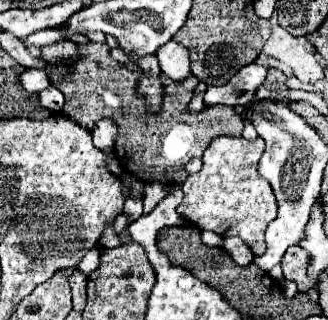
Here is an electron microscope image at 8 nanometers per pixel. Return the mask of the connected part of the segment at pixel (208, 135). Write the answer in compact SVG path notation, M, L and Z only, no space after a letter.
M87 42L77 44L77 58L63 62L61 66L47 64L47 74L51 86L59 88L65 96L65 104L61 112L69 116L79 126L93 130L95 122L101 118L113 118L117 124L115 138L115 156L121 168L141 182L161 182L161 184L181 184L187 178L185 164L191 158L203 156L205 148L215 136L241 136L243 132L243 116L235 112L235 108L217 104L205 106L201 112L189 112L189 102L193 90L197 88L197 78L189 76L183 82L173 82L165 74L161 80L165 84L165 98L161 114L149 114L145 110L145 102L137 96L137 82L143 72L129 72L123 64L111 58L105 42Z

